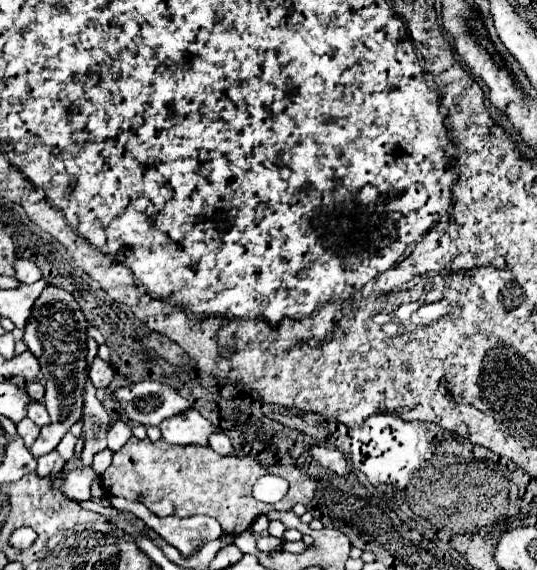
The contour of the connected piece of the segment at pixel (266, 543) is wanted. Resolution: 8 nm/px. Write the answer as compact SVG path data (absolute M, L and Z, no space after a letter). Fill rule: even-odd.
M270 535L261 536L256 541L257 548L263 552L270 552L275 548L282 546L283 543L283 539L278 539Z

